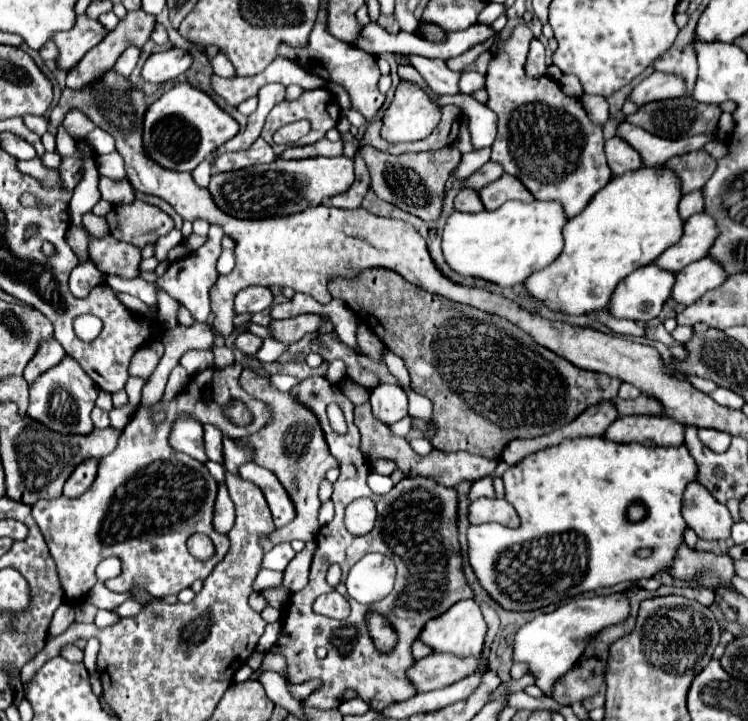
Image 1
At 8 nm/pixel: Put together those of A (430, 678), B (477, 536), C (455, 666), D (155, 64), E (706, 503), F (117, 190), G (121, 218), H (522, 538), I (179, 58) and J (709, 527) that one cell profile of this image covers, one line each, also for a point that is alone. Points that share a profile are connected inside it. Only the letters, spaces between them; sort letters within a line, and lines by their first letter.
A C
B H
D I
E J
F
G

